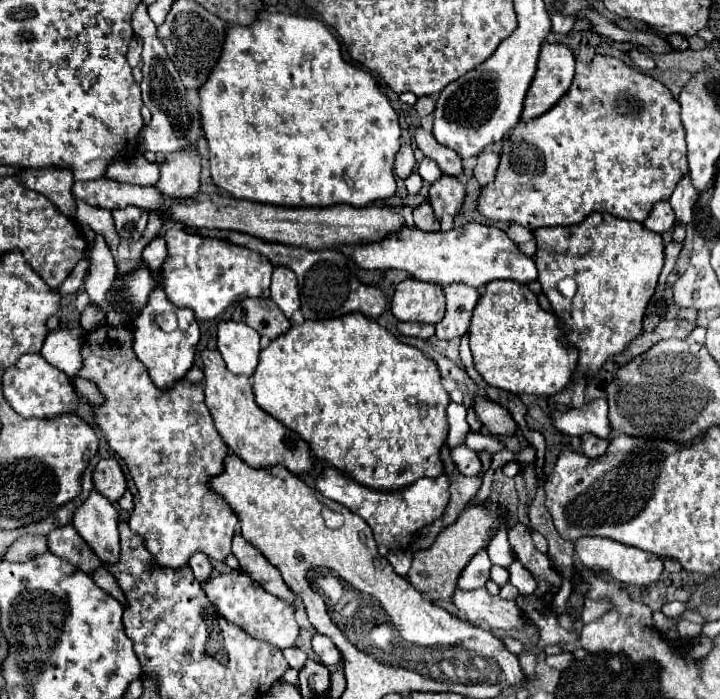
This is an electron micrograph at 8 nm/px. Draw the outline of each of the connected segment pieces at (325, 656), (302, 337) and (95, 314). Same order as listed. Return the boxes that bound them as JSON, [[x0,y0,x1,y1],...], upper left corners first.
[[313,633,341,667],[253,313,451,491],[80,304,106,332]]

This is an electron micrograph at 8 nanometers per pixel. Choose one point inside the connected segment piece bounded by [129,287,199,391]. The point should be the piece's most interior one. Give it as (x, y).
(168, 356)

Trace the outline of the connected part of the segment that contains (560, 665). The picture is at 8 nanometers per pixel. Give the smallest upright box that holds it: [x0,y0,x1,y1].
[545,653,573,671]

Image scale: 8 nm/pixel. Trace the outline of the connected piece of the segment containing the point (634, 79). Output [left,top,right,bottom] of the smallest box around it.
[479,57,689,231]

